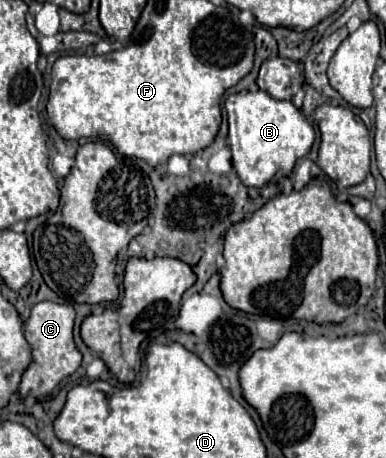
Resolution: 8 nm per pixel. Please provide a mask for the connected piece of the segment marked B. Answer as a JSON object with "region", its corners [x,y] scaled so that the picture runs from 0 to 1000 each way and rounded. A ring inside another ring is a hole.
{"region":[[[681,197],[588,210],[583,240],[593,258],[588,314],[598,323],[604,367],[635,406],[676,410],[723,371],[738,380],[754,376],[764,354],[785,345],[816,310],[816,284],[785,245],[749,218],[707,218]]]}

